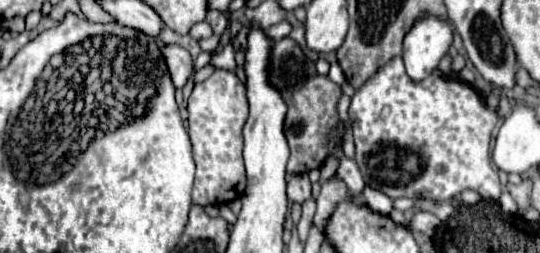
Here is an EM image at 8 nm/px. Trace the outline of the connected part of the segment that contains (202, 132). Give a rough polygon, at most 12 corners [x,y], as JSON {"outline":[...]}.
{"outline":[[216,70],[188,98],[192,202],[246,190],[246,86]]}

